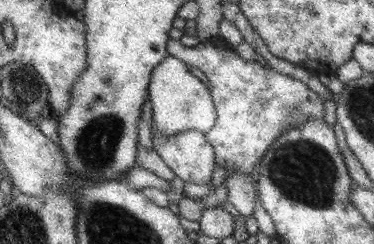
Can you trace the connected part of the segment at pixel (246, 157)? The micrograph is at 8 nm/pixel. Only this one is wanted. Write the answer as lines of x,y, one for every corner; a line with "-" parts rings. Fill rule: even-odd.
169,39
167,41
166,51
169,55
175,56
188,64
196,66
207,76
211,87
211,96
214,97
215,112
218,113
217,122
214,128
205,133
205,136
212,145
214,153
217,156
219,166
226,172
243,172
249,175
253,171
253,166
257,160
262,160
267,148
271,147
273,140
287,132
289,128
295,128
297,124
303,124
307,118
317,118
324,120
323,113
324,102
315,91
305,84
301,79
289,75
283,75
275,69
266,66
263,62
247,62
239,54
231,52
229,48
215,48
209,41
201,41
199,45
193,48
187,48
179,43
179,40

